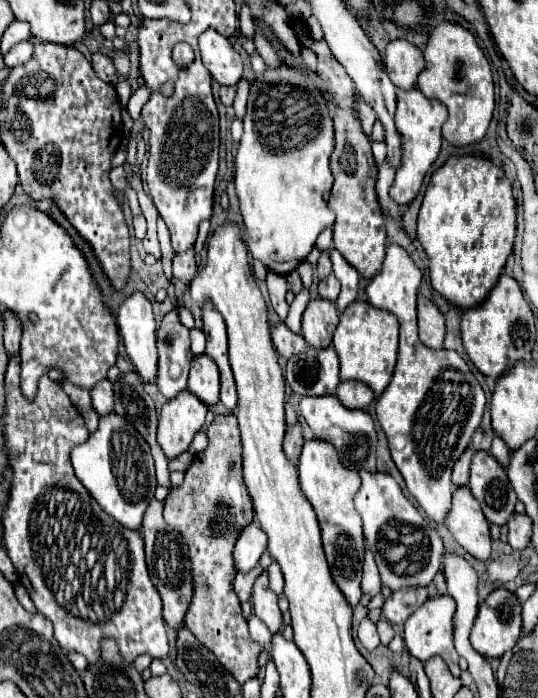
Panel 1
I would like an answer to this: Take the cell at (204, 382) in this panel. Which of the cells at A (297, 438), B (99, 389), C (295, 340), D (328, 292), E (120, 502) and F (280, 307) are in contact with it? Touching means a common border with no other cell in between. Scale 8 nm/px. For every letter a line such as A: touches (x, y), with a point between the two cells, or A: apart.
A: apart
B: apart
C: apart
D: apart
E: apart
F: apart

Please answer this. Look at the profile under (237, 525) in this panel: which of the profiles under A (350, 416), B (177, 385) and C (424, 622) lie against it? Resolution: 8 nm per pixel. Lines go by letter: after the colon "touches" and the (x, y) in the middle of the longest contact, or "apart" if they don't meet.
A: apart
B: apart
C: apart

